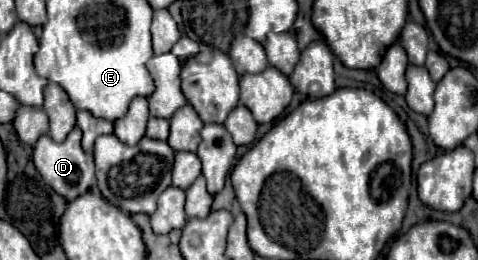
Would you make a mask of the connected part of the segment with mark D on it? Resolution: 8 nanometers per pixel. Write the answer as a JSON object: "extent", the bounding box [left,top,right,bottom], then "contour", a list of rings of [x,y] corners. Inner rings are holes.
{"extent":[32,128,96,202],"contour":[[[74,128],[68,134],[68,138],[60,144],[56,144],[48,134],[44,134],[38,138],[38,142],[34,146],[34,154],[32,154],[32,162],[38,168],[38,174],[42,176],[42,180],[46,180],[46,184],[50,188],[54,188],[54,192],[64,196],[68,202],[78,198],[82,192],[88,192],[90,188],[96,186],[94,158],[92,158],[92,154],[82,150],[80,140],[82,140],[82,132],[78,128]]]}

